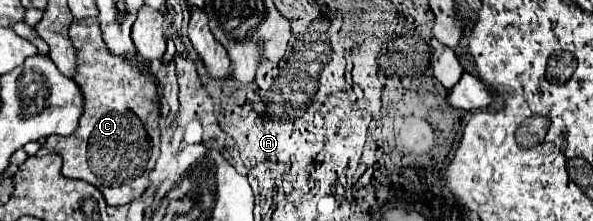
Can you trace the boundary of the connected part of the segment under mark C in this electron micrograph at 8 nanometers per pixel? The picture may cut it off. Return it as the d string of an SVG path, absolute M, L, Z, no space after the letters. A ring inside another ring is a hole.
M97 17L73 21L69 39L77 51L73 81L79 83L83 91L85 111L73 135L47 137L45 149L63 157L65 177L97 185L107 205L127 205L145 193L149 173L159 157L161 101L157 95L157 79L149 71L149 61L131 65L107 49Z

